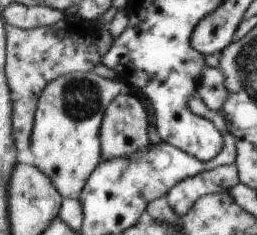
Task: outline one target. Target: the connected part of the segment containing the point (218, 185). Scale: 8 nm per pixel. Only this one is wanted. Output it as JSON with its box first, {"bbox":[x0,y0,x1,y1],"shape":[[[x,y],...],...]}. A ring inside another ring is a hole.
{"bbox":[165,165,239,217],"shape":[[[225,165],[217,167],[213,171],[203,171],[191,179],[185,179],[177,185],[173,185],[165,195],[169,207],[183,217],[189,213],[193,203],[205,195],[229,195],[229,189],[239,183],[239,175],[235,165]]]}

